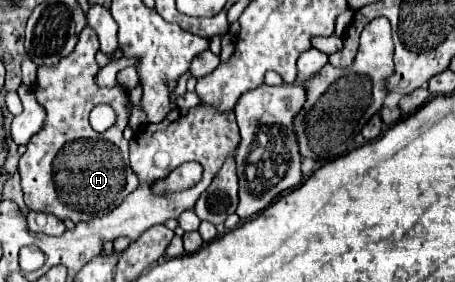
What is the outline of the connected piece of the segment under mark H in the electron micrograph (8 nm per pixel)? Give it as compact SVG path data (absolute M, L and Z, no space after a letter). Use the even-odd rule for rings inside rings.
M86 26L70 56L62 58L56 66L38 66L34 92L38 104L46 110L46 120L30 138L28 150L20 158L20 178L26 206L54 214L60 220L92 220L98 214L110 212L116 206L116 196L120 204L138 186L138 178L128 166L128 142L122 136L130 118L128 94L120 84L114 88L100 88L96 84L100 66L94 56L98 50L98 36ZM96 104L110 104L118 114L116 126L104 134L94 132L88 124L88 114Z

